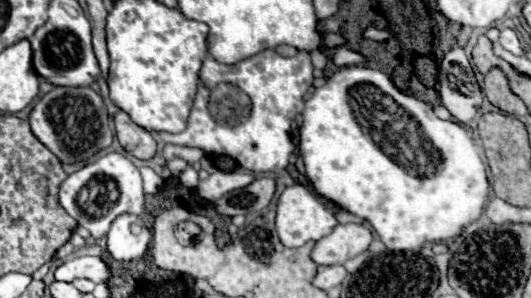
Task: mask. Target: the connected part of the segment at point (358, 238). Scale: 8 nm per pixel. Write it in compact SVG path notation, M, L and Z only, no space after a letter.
M359 223L337 225L327 237L319 239L311 257L317 265L343 265L347 259L359 255L373 241L371 231Z

